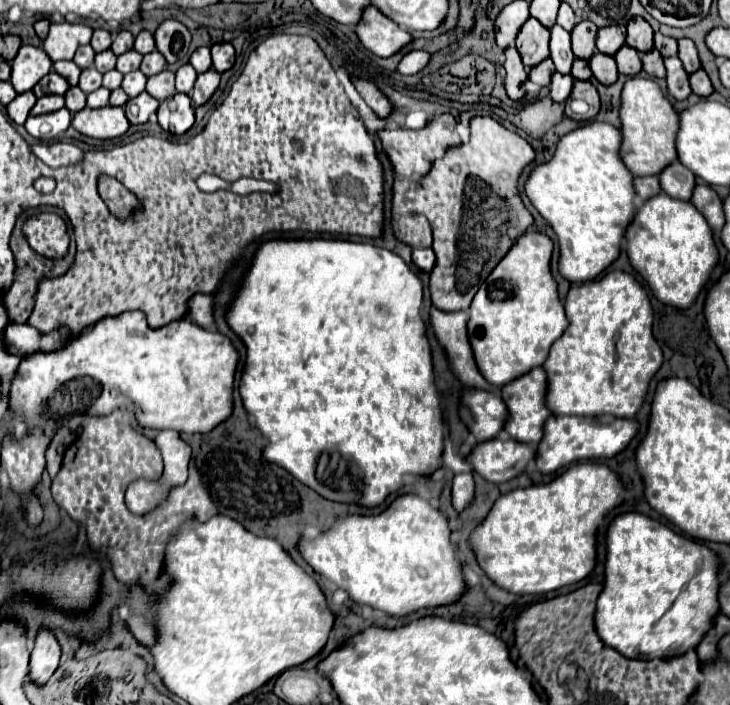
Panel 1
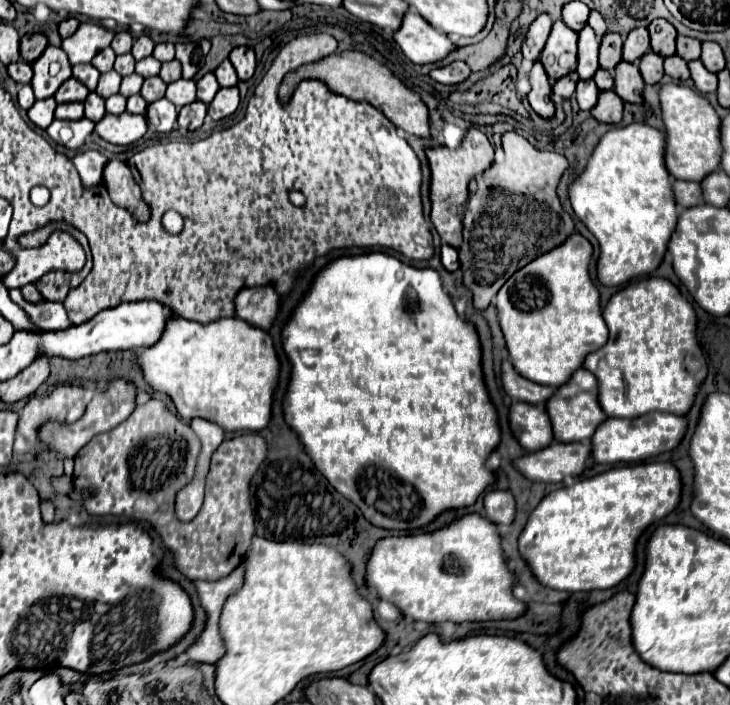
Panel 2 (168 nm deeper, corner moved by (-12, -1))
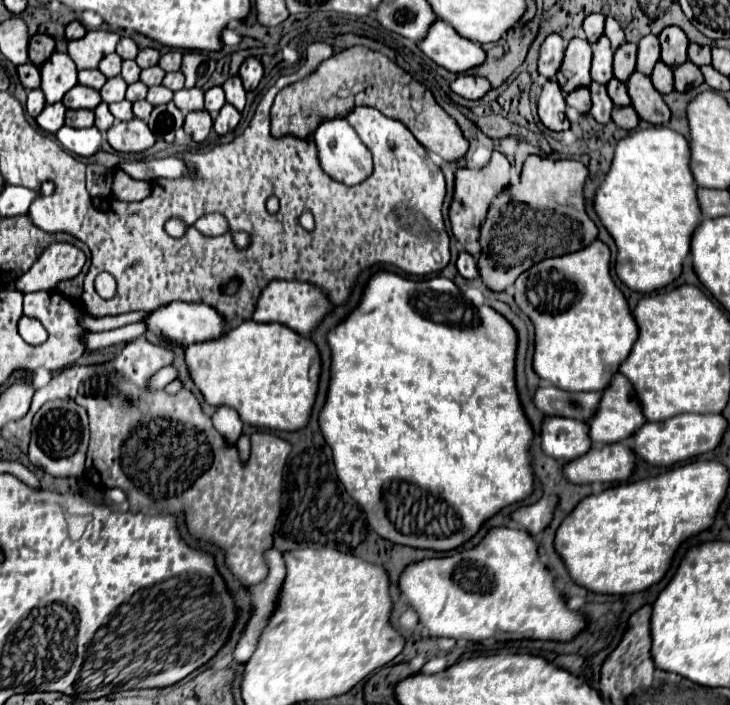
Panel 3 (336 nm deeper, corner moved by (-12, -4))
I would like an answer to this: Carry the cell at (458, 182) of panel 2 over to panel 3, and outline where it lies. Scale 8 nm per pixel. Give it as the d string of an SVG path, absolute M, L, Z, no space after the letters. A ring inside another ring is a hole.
M496 152L492 154L492 162L484 170L472 170L462 168L456 172L456 192L450 206L450 220L452 220L452 232L458 238L458 242L466 248L470 254L480 252L480 226L486 220L490 204L496 200L496 196L510 186L510 162L504 154Z

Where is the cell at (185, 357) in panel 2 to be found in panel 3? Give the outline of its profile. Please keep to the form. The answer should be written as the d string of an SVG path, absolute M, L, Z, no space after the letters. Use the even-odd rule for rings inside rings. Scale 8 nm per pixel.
M246 320L218 340L188 346L186 362L210 406L232 406L252 426L274 430L302 430L308 426L322 360L316 344L292 328Z

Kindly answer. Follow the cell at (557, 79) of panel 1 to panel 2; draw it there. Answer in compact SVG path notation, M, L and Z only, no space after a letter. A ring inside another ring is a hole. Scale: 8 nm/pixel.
M580 79L578 85L576 85L576 101L578 101L580 109L590 111L596 105L596 95L598 93L600 93L600 89L596 87L596 83L592 79L588 79L588 81Z

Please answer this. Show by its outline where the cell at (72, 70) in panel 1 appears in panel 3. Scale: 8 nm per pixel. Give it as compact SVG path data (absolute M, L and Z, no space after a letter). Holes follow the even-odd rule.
M80 70L78 72L78 82L84 86L90 86L94 90L100 90L106 84L106 76L100 70Z

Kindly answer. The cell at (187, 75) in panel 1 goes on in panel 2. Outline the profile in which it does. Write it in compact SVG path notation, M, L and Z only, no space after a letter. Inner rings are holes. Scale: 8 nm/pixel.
M206 73L206 75L204 75L196 85L198 85L198 99L200 99L200 101L204 101L206 105L214 99L216 91L220 89L220 85L218 85L218 81L216 81L214 73Z

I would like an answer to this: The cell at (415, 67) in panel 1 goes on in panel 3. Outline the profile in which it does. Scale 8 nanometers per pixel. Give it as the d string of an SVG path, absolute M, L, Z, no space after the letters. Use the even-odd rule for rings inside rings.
M460 74L450 86L452 86L452 90L456 94L460 94L460 96L464 96L468 100L480 100L480 98L484 98L492 90L490 82L486 82L484 78L466 76L466 74Z

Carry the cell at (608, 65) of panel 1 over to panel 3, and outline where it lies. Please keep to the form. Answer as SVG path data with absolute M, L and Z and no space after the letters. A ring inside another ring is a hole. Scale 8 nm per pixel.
M640 72L632 74L632 80L628 80L628 94L632 98L632 106L638 112L638 116L654 126L664 126L670 120L670 108L666 106L664 98L656 88L652 86L652 80Z

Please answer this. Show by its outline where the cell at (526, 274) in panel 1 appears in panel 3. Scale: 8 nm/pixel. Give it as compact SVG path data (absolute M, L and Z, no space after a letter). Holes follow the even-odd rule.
M596 240L592 246L578 250L576 254L538 262L516 280L516 304L536 326L534 370L542 380L548 380L564 390L604 390L604 386L612 382L612 376L618 372L620 364L628 358L634 342L638 340L638 324L632 318L632 310L624 292L610 276L610 262L610 248Z

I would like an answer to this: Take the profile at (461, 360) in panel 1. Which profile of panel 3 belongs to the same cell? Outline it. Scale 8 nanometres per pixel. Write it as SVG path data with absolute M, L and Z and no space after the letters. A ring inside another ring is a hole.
M544 382L534 396L534 404L546 416L564 416L574 420L594 418L600 400L602 400L600 392L568 392L548 382Z

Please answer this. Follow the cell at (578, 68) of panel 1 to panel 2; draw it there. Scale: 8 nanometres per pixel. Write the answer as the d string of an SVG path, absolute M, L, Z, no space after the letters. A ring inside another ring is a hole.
M598 69L598 71L594 73L594 81L596 81L598 89L602 89L602 91L606 91L606 89L612 89L612 85L614 85L612 73L610 73L610 71L606 71L606 69Z

